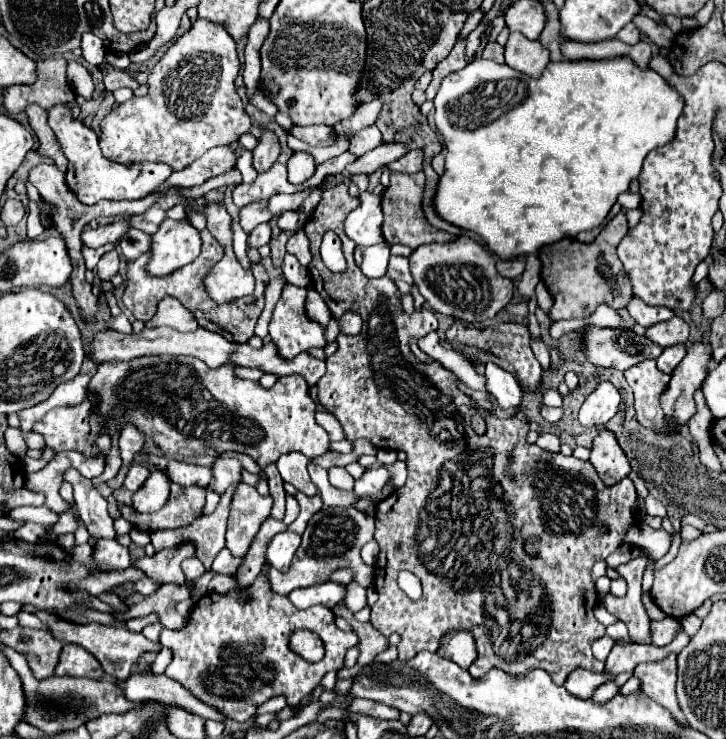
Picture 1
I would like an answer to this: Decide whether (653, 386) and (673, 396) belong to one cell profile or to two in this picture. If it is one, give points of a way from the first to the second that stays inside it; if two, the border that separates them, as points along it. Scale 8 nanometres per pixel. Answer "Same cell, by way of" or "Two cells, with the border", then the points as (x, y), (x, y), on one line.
Two cells, with the border (671, 375), (668, 388), (661, 394), (660, 405), (664, 410), (666, 419), (676, 419), (684, 427)

